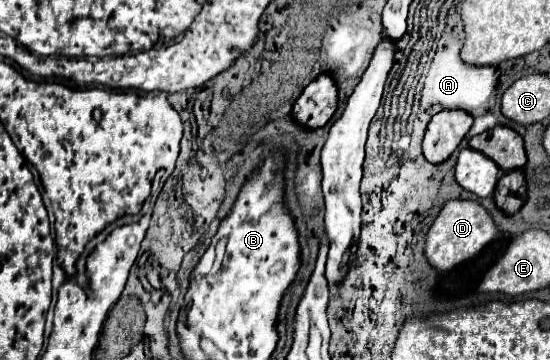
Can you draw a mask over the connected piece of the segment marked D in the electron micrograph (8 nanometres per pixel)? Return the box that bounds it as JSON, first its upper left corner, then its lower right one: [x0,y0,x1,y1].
[426,200,498,270]

